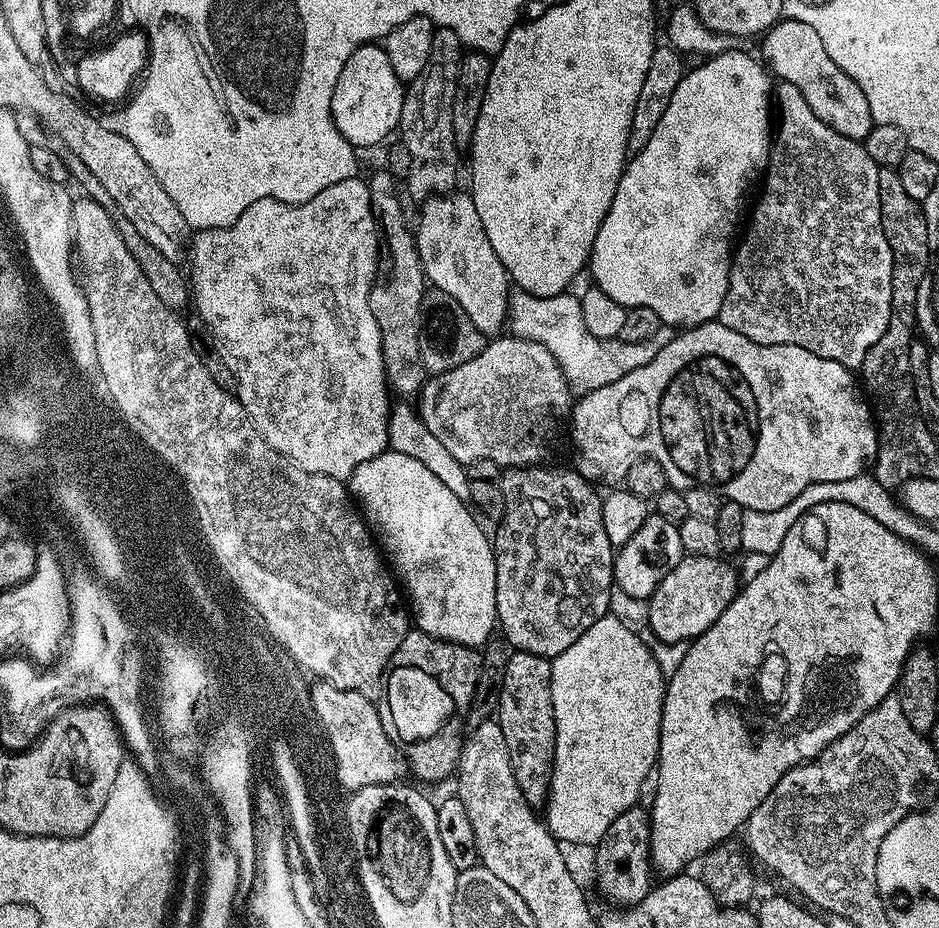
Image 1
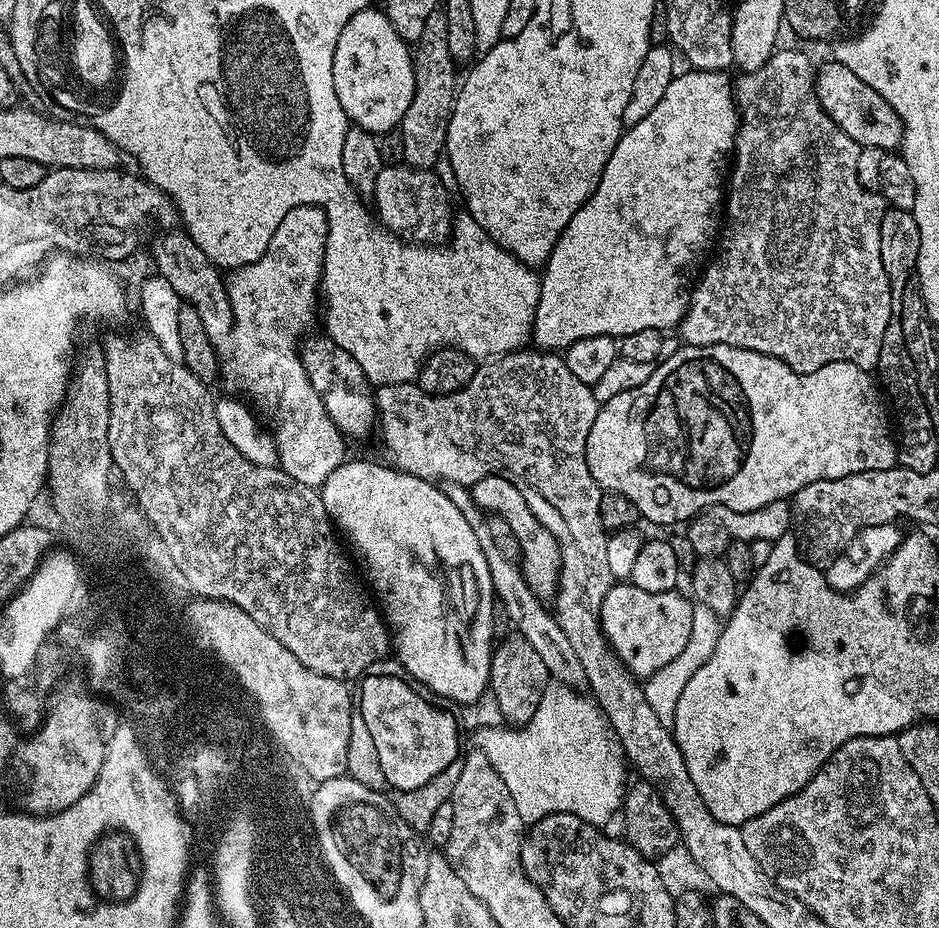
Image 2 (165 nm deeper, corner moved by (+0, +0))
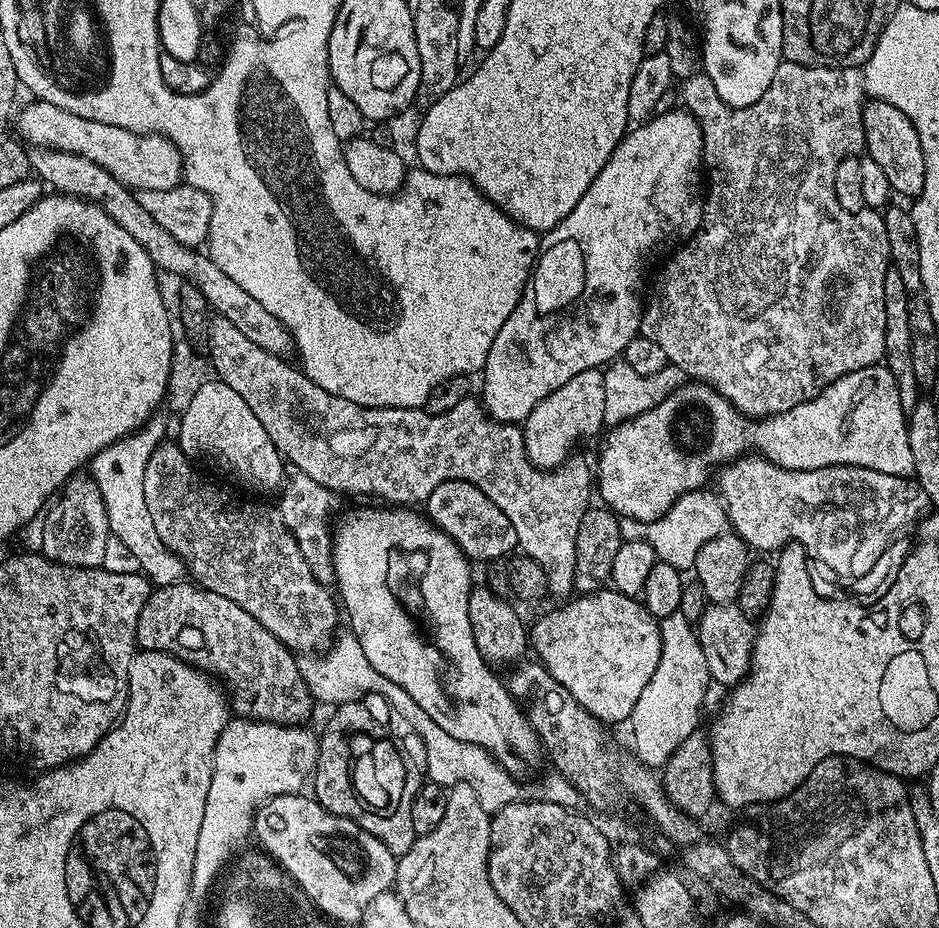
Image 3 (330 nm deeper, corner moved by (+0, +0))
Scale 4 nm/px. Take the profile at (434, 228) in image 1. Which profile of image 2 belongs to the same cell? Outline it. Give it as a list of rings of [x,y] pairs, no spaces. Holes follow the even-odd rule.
[[[385,165],[378,174],[372,196],[376,200],[375,215],[379,223],[393,236],[418,244],[434,244],[449,239],[454,223],[454,211],[448,192],[440,185],[437,173],[431,169],[408,165]]]

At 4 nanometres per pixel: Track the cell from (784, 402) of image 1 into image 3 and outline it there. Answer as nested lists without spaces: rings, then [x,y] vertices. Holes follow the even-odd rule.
[[[881,362],[862,370],[854,370],[838,378],[813,400],[802,402],[788,412],[756,419],[739,412],[734,405],[710,384],[685,382],[670,393],[658,406],[638,414],[633,420],[615,425],[608,437],[603,437],[600,461],[594,464],[594,484],[603,503],[624,520],[657,520],[687,492],[703,489],[712,471],[723,469],[755,450],[765,460],[786,470],[818,470],[822,466],[862,466],[882,474],[912,476],[914,457],[910,455],[908,417],[898,398],[898,386],[888,365]]]

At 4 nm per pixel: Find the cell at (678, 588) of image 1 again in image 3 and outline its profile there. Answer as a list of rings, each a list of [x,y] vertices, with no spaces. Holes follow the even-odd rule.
[[[605,586],[599,592],[577,595],[561,604],[564,604],[561,608],[538,617],[536,625],[531,625],[530,648],[533,653],[536,651],[535,659],[558,681],[561,689],[601,725],[620,724],[623,720],[625,723],[631,717],[634,702],[638,702],[646,682],[650,682],[658,658],[662,658],[660,621],[644,609],[637,597],[622,594],[611,586]]]

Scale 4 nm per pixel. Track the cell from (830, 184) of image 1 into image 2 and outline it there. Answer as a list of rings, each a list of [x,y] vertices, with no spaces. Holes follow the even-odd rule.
[[[782,48],[773,51],[772,57],[762,66],[758,66],[758,70],[744,72],[740,77],[735,77],[734,97],[738,109],[736,147],[730,160],[730,175],[726,180],[726,199],[722,209],[718,247],[715,249],[716,257],[714,252],[695,281],[688,309],[678,325],[678,336],[684,344],[694,346],[721,344],[754,350],[758,354],[778,358],[795,372],[813,372],[830,362],[850,362],[859,368],[872,370],[878,362],[878,350],[882,350],[882,334],[886,334],[886,326],[890,326],[892,313],[892,287],[882,266],[880,241],[886,201],[879,192],[868,192],[862,182],[858,182],[858,154],[861,147],[854,142],[854,138],[850,138],[850,134],[843,132],[828,117],[826,110],[818,102],[817,69],[812,68],[811,58],[796,48]]]

